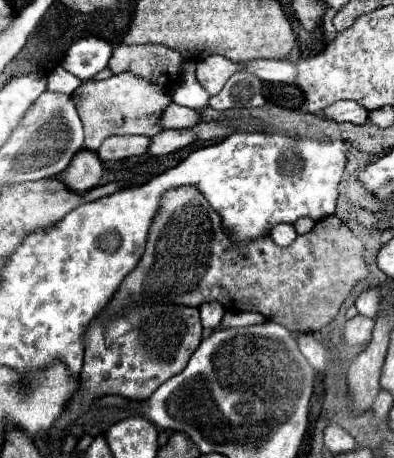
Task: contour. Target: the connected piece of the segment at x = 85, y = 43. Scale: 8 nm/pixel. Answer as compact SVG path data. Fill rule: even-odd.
M97 36L79 38L67 50L65 70L79 76L85 82L107 66L111 52L113 52L113 46Z

